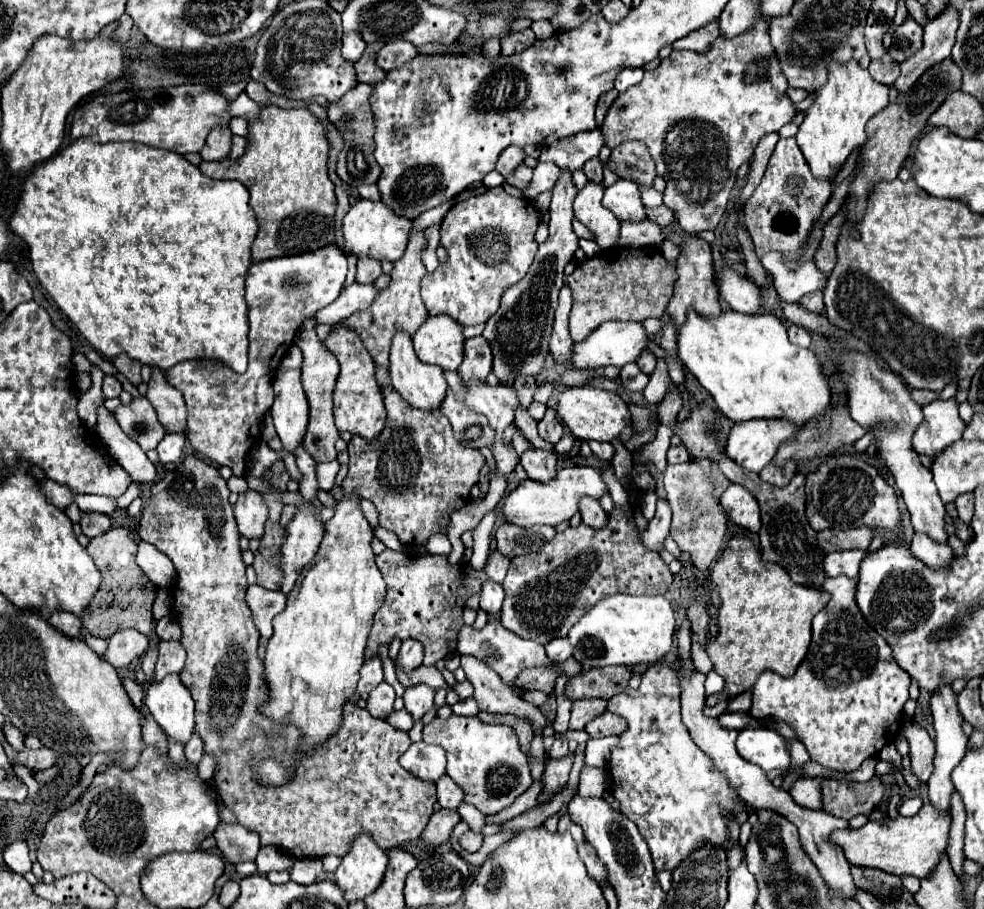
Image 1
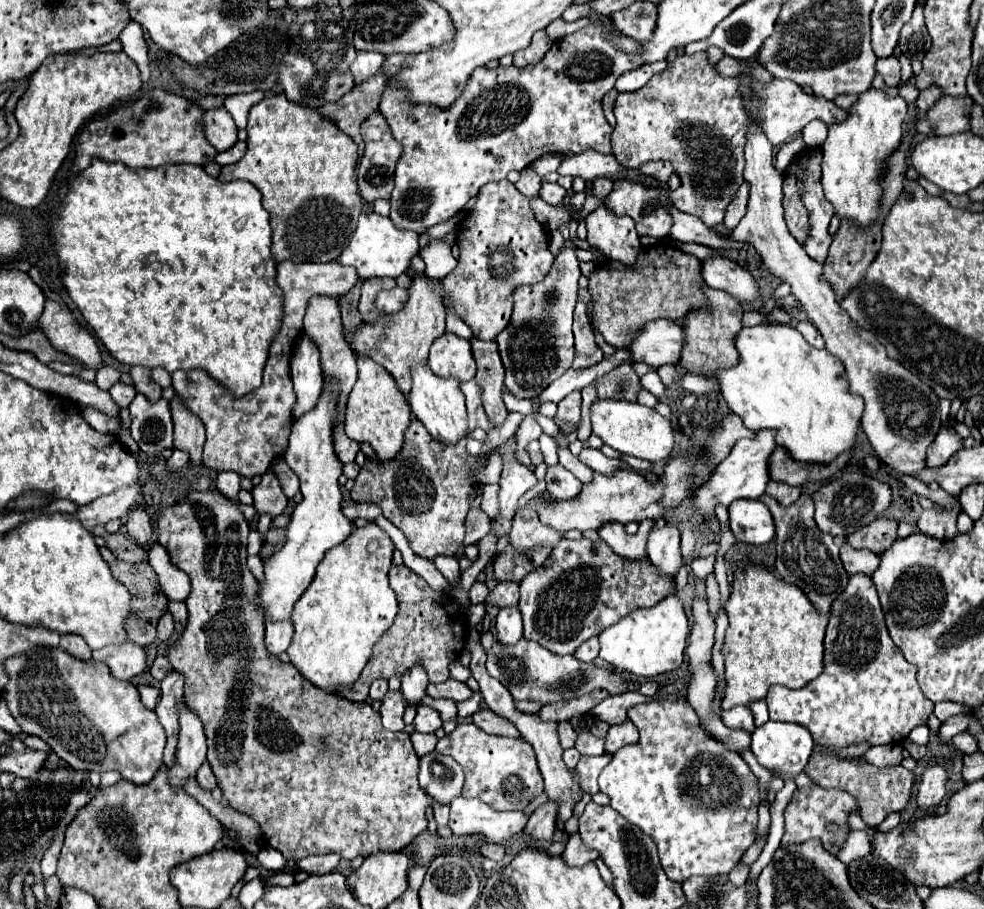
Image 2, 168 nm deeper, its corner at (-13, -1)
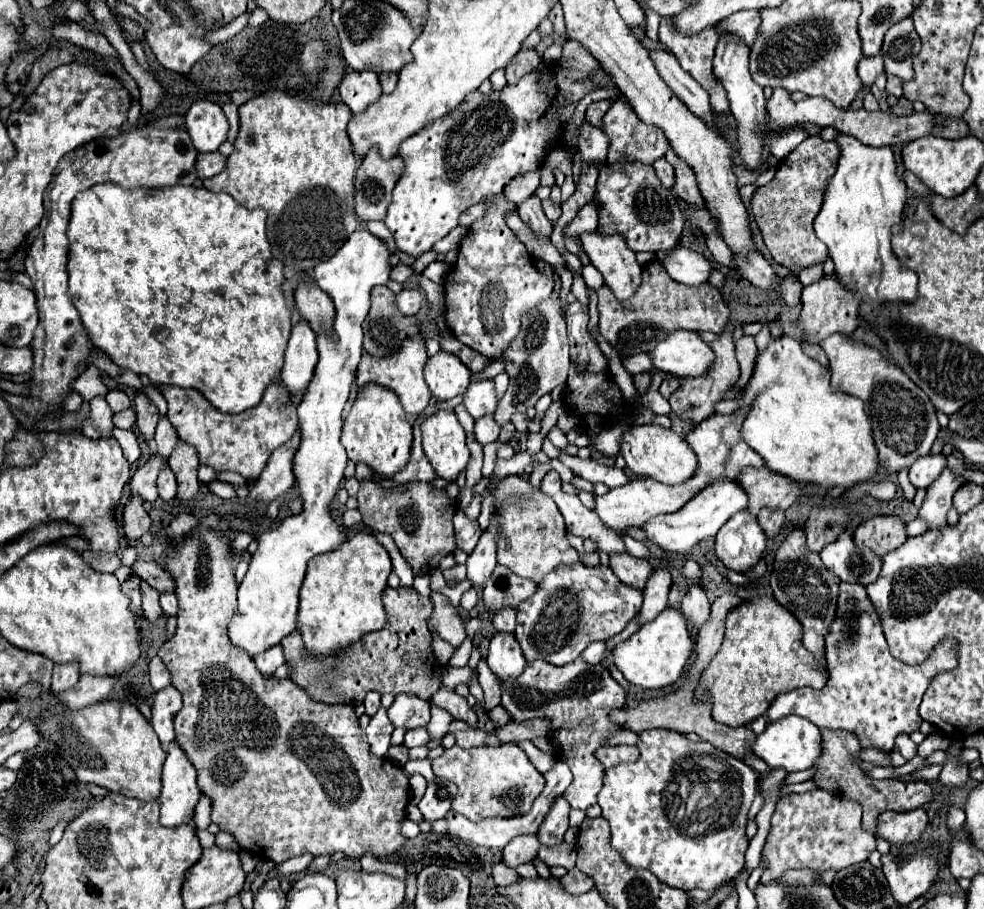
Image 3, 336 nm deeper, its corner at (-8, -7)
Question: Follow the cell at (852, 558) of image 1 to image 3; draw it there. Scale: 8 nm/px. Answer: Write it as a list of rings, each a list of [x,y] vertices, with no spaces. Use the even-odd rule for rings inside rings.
[[[849,531],[841,533],[841,537],[829,543],[819,555],[823,565],[845,583],[859,583],[867,587],[877,581],[881,571],[881,557],[873,555],[871,549],[857,547]]]

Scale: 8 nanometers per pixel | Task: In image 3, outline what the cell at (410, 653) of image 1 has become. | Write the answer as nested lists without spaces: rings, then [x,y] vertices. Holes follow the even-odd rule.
[[[411,693],[395,695],[395,703],[387,709],[387,715],[395,727],[403,727],[403,729],[425,727],[431,719],[429,703]]]

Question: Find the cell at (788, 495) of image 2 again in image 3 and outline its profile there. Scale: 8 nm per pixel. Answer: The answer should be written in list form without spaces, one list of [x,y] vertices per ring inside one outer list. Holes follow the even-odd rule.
[[[761,509],[757,515],[757,521],[759,521],[761,529],[765,531],[765,535],[771,539],[771,537],[779,535],[779,531],[783,529],[785,513],[781,513],[779,509]]]

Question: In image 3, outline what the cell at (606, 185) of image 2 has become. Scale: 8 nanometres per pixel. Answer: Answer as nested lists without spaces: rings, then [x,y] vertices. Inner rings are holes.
[[[591,201],[579,209],[577,217],[563,229],[563,235],[579,241],[581,233],[593,233],[595,229],[597,229],[597,205]]]

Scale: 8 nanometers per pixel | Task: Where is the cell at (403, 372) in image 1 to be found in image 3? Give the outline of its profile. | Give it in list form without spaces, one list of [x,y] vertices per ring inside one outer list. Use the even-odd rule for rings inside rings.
[[[439,409],[421,421],[423,451],[437,477],[455,483],[469,461],[465,431],[453,411]]]

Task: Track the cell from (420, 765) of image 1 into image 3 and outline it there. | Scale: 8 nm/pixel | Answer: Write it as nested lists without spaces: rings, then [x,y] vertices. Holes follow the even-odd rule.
[[[449,781],[429,783],[423,799],[417,805],[423,819],[429,821],[429,823],[433,823],[437,819],[443,819],[451,811],[451,801],[453,801],[455,793],[457,793],[457,787]],[[447,795],[451,795],[451,797],[447,797]]]

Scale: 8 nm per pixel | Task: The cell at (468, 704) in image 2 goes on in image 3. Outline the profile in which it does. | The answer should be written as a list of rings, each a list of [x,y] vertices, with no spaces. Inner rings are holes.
[[[431,705],[431,721],[427,725],[427,731],[429,731],[431,739],[441,739],[449,731],[451,721],[453,721],[453,717],[445,709],[441,709],[437,705]]]

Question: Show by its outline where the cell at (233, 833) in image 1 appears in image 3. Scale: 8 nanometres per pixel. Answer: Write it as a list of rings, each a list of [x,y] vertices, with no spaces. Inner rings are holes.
[[[165,687],[165,689],[157,691],[151,709],[153,709],[151,725],[153,725],[159,741],[171,743],[175,739],[173,719],[181,709],[181,693],[175,687]]]

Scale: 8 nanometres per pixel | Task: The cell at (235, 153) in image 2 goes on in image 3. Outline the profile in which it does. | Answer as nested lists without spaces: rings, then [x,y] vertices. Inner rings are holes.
[[[199,153],[197,155],[197,177],[199,179],[207,179],[213,177],[217,173],[221,173],[221,169],[225,169],[225,157],[221,153]]]

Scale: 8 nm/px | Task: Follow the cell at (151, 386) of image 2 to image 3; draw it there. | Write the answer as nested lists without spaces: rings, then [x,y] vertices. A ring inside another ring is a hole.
[[[137,393],[135,397],[135,411],[137,411],[137,431],[149,443],[155,435],[155,427],[159,421],[157,407],[147,399],[145,393]]]

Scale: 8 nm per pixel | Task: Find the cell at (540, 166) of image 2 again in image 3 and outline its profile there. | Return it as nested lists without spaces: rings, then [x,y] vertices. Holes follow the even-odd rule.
[[[533,171],[533,173],[525,173],[521,177],[515,177],[506,186],[503,191],[503,195],[509,199],[509,201],[525,201],[527,197],[531,197],[539,187],[539,171]]]

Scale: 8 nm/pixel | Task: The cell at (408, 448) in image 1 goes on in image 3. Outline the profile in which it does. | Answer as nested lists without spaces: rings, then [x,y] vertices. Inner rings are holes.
[[[361,481],[357,501],[363,523],[373,531],[391,535],[413,575],[433,573],[439,569],[439,561],[453,553],[453,515],[457,511],[457,503],[447,497],[445,489],[435,489],[427,481],[413,481],[399,489],[381,489],[375,481]]]

